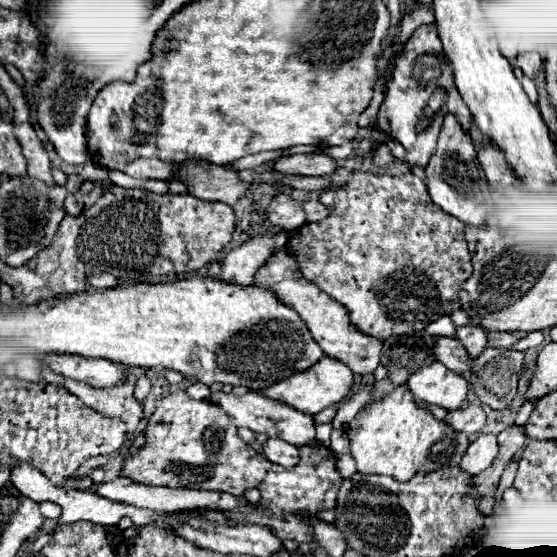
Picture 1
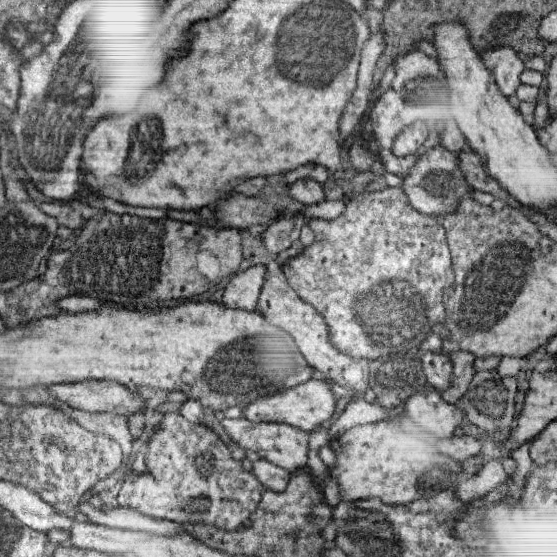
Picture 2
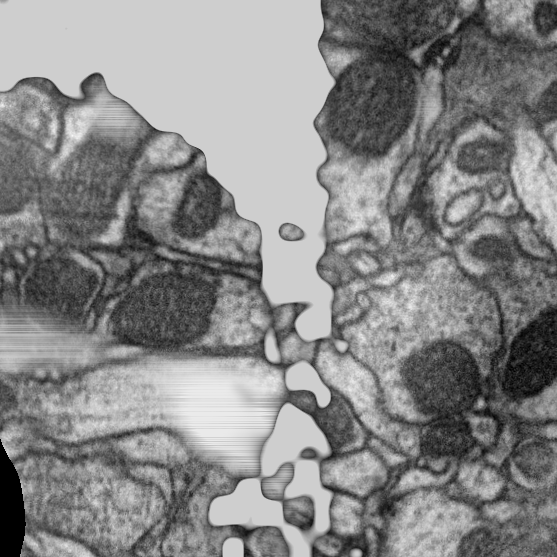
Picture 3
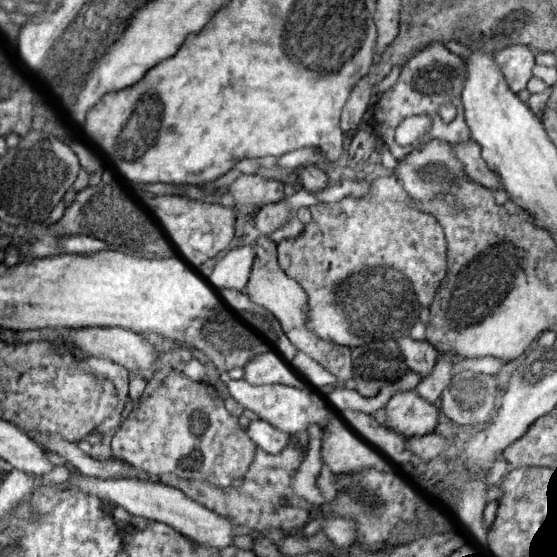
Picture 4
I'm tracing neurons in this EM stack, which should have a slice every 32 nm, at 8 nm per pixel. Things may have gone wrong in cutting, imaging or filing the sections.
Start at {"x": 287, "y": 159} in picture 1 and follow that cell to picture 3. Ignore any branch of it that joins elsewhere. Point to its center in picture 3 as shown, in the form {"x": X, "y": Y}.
{"x": 366, "y": 264}

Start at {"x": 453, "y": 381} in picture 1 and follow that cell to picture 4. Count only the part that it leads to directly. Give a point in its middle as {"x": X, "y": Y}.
{"x": 407, "y": 416}

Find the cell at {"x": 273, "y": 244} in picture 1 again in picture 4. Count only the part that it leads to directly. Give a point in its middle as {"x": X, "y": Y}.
{"x": 232, "y": 272}

